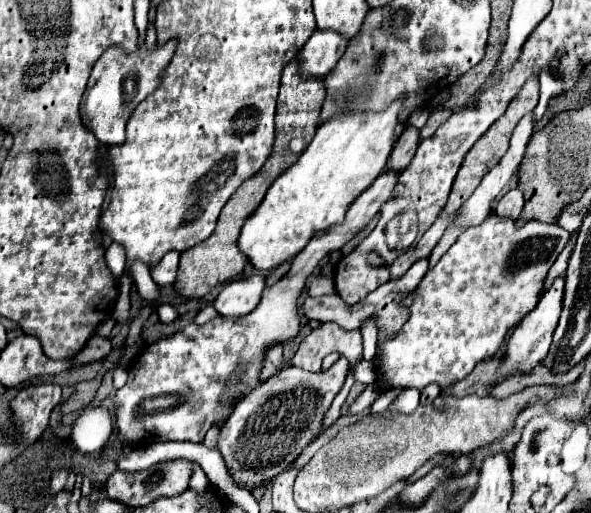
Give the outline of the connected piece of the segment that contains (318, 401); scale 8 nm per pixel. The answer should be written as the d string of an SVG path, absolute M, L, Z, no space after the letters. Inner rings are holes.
M345 357L331 369L317 373L287 367L279 377L263 381L235 405L235 411L219 431L217 449L239 487L247 491L261 489L295 463L301 451L321 433L325 411L329 411L335 395L343 387L347 373L349 361Z

